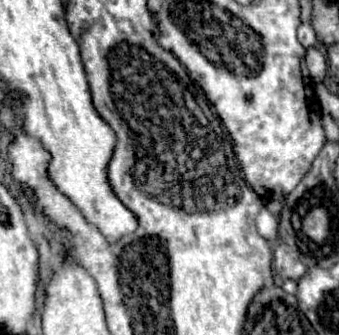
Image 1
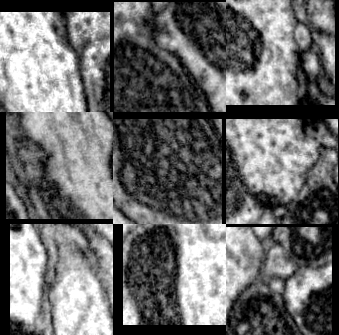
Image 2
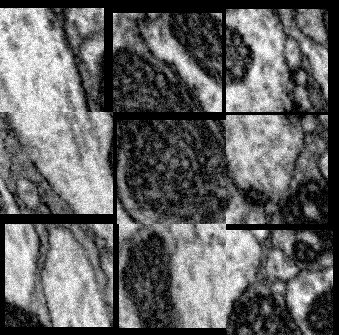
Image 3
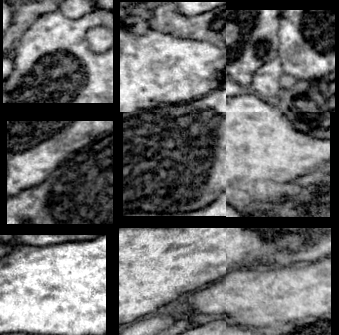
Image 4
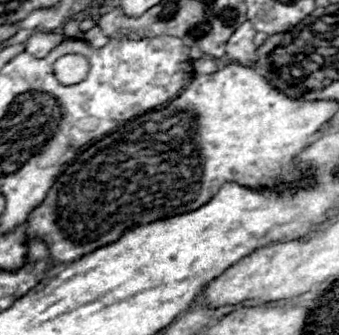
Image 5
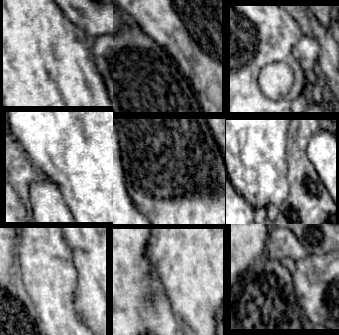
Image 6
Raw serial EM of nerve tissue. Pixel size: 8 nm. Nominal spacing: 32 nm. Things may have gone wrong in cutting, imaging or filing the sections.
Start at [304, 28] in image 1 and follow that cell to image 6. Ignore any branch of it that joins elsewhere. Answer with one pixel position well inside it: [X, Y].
[307, 50]

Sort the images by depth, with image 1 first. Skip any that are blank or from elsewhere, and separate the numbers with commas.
1, 2, 3, 4, 5, 6

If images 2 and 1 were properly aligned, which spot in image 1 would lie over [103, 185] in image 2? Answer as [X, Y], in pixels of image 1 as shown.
[101, 189]

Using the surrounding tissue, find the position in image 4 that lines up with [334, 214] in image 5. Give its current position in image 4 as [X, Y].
[312, 256]

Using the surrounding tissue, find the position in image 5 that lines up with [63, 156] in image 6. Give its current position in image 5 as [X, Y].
[176, 281]

